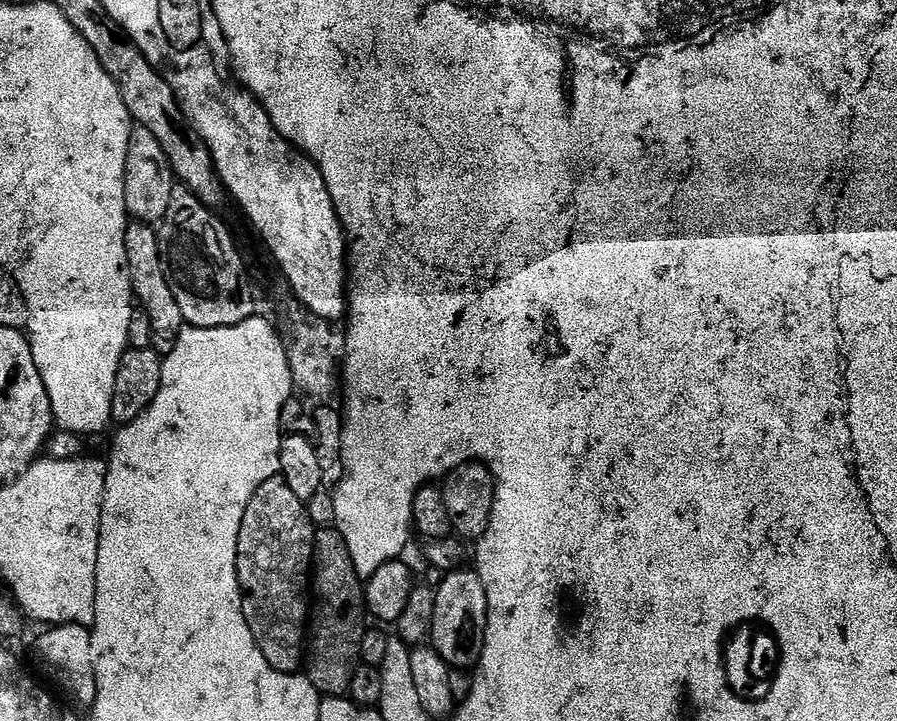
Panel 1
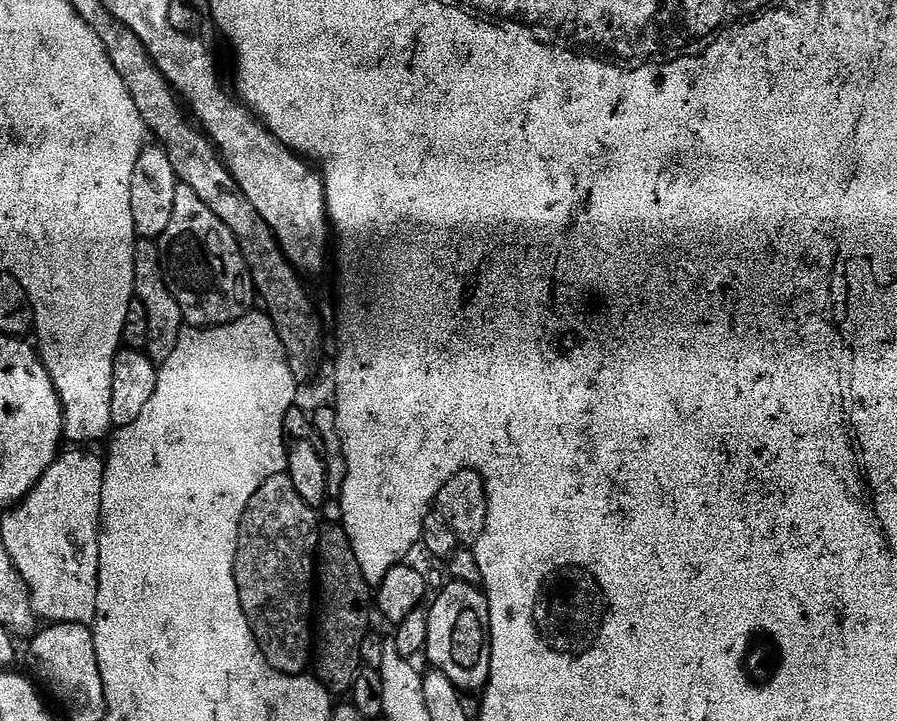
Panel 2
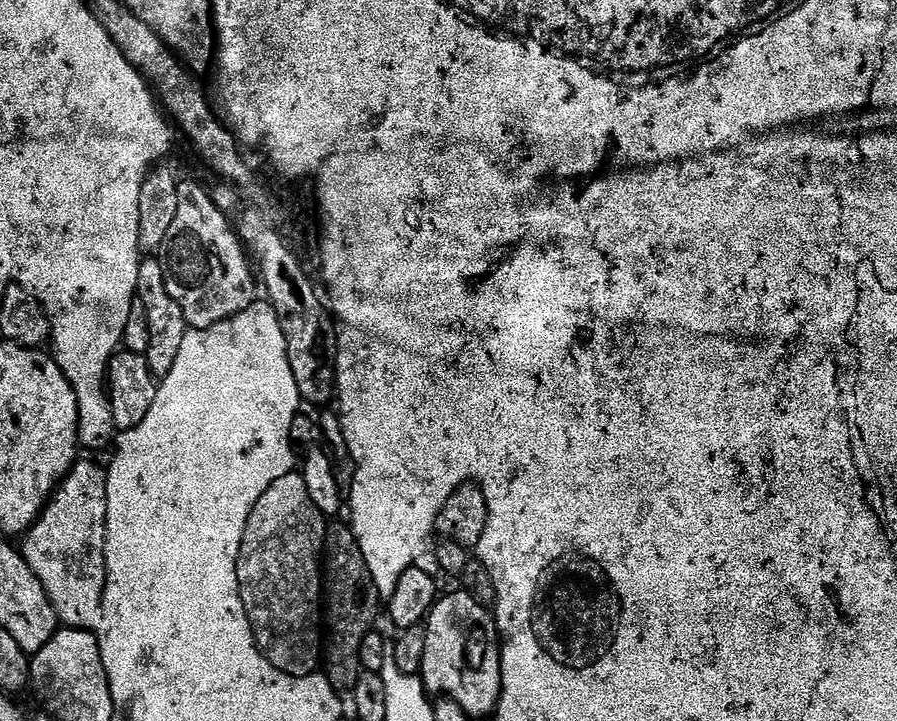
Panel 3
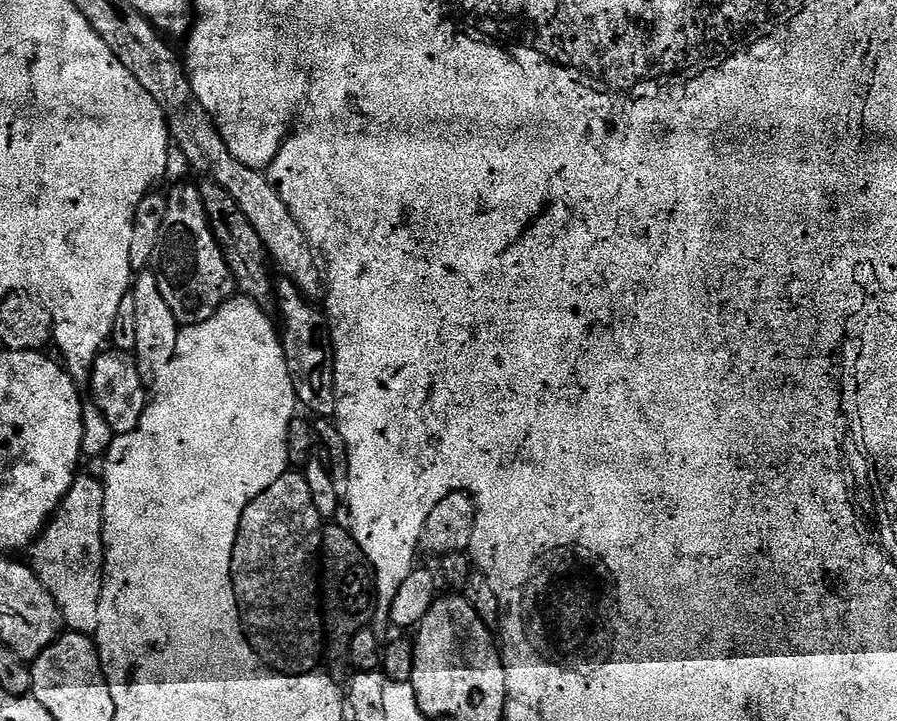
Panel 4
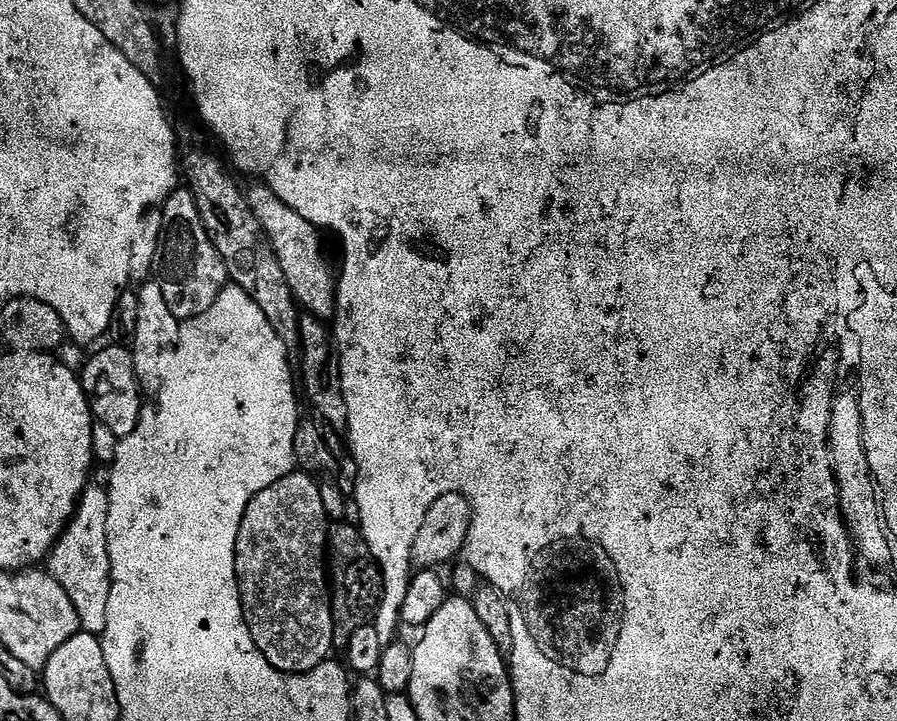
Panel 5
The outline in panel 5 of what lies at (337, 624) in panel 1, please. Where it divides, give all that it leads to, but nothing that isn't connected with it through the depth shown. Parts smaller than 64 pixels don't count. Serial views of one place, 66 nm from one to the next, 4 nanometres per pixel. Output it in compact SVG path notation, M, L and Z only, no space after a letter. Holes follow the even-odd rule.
M336 522L328 529L327 559L330 561L330 595L332 597L332 617L334 618L334 638L336 644L348 643L350 634L358 630L358 626L366 626L373 619L376 607L380 604L382 581L380 568L376 559L364 541L355 523Z

